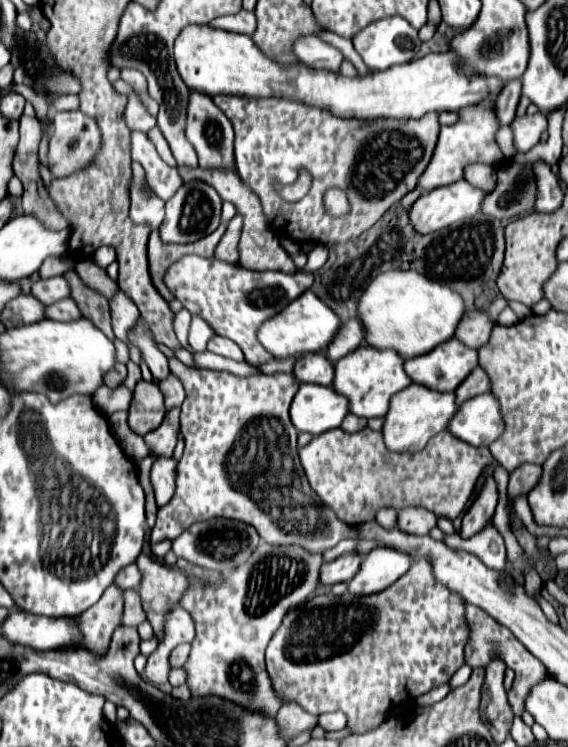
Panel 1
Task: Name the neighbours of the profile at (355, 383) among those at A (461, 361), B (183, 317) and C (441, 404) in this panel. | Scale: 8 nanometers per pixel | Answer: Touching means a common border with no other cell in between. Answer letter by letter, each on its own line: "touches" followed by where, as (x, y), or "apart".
A: touches (407, 372)
B: apart
C: touches (393, 395)

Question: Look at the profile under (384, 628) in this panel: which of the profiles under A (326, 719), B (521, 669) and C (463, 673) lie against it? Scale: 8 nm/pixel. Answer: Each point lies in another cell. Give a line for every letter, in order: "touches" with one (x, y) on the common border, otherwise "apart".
A: touches (334, 711)
B: touches (469, 633)
C: touches (455, 671)

